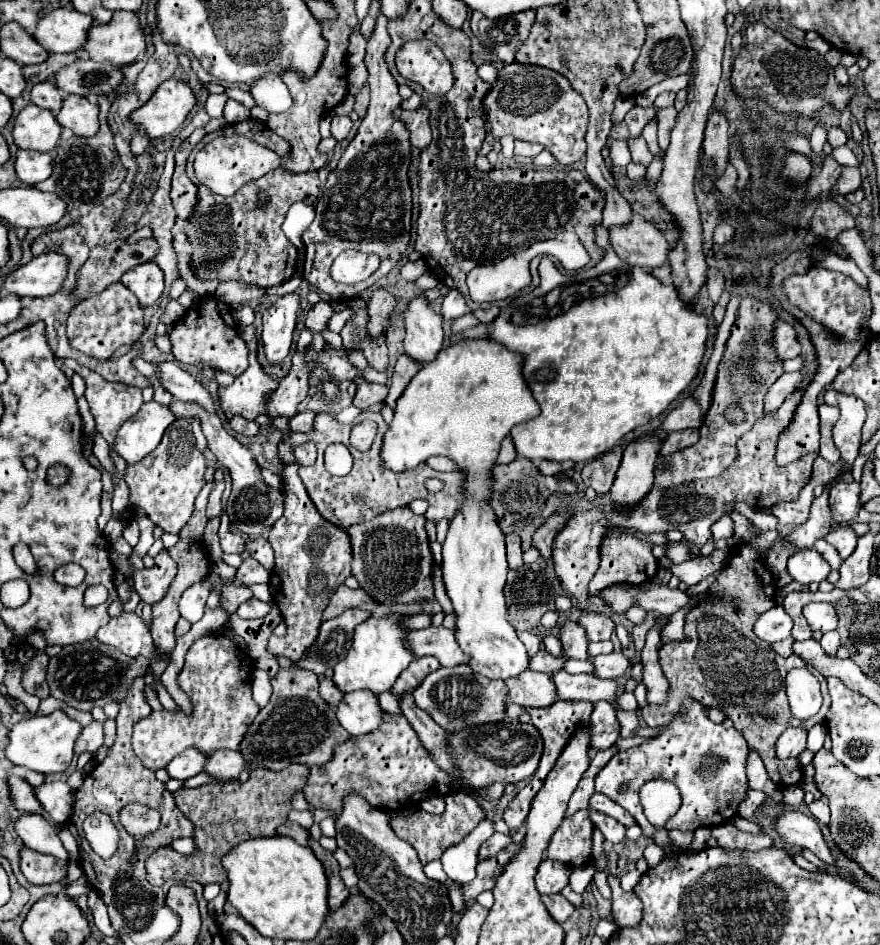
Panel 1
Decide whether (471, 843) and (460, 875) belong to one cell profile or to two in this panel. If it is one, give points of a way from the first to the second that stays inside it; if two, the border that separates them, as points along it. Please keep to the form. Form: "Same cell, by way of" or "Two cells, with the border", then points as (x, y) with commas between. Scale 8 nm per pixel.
Same cell, by way of (469, 859)

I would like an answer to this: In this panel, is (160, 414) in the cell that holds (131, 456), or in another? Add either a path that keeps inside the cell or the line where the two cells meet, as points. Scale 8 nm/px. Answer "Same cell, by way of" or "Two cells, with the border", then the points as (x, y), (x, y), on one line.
Same cell, by way of (145, 435)

